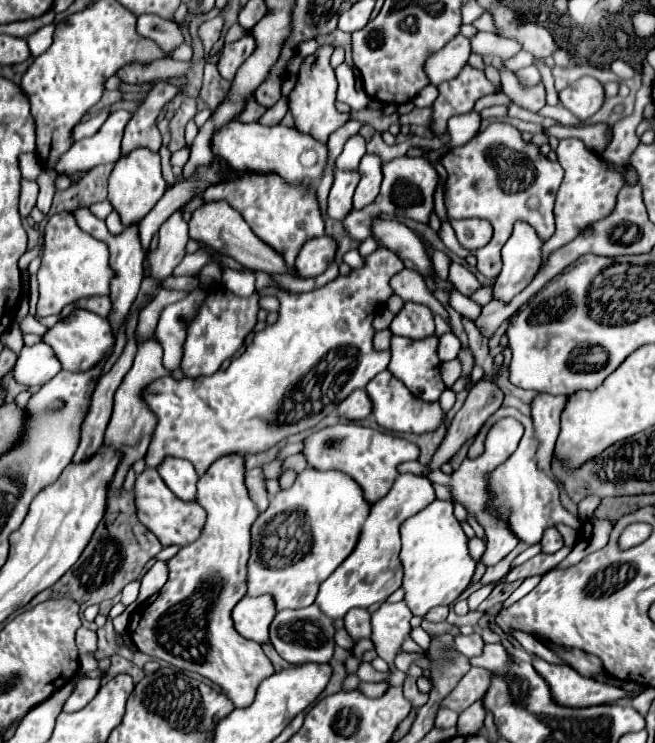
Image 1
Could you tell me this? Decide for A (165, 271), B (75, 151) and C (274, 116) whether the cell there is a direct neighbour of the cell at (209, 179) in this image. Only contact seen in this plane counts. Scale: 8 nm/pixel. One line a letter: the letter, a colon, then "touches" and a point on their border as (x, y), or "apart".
A: touches (168, 218)
B: apart
C: apart

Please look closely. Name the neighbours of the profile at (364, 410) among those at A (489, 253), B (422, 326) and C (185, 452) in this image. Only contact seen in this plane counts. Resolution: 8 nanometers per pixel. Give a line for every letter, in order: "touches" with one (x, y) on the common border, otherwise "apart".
A: apart
B: apart
C: touches (346, 396)

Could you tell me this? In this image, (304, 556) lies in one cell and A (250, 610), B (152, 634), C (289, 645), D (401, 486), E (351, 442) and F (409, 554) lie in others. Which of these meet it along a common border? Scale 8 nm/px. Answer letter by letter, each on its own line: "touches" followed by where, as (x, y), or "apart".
A: touches (263, 595)
B: touches (249, 554)
C: touches (296, 608)
D: touches (347, 555)
E: touches (347, 476)
F: apart

